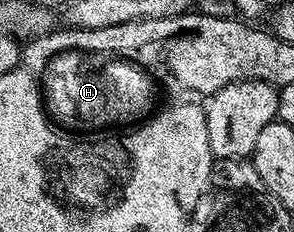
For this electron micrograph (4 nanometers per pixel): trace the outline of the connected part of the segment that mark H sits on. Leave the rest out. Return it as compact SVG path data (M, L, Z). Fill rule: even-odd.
M62 52L52 59L39 77L39 91L44 103L44 111L54 123L68 130L97 130L99 126L119 122L134 123L135 119L146 117L152 111L155 88L146 69L130 61L114 58L99 61L82 52Z

